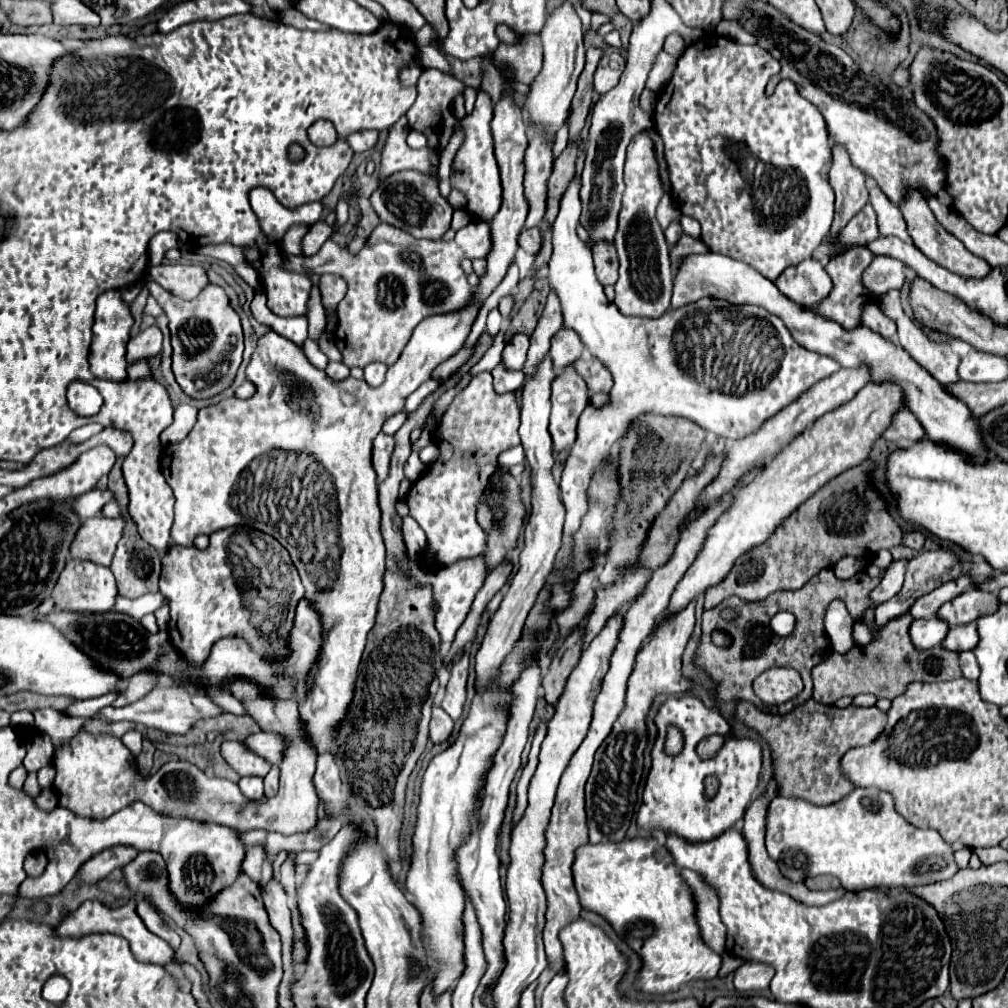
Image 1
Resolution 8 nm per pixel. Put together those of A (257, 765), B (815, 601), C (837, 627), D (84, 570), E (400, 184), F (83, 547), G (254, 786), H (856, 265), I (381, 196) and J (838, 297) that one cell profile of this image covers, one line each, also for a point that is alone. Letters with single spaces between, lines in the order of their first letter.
A
B
C
D
E I
F
G
H J

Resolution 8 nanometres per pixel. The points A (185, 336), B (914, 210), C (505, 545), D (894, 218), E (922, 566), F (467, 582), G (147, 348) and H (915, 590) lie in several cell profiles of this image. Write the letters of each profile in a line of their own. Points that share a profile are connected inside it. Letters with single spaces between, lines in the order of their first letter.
A
B
C
D
E H
F
G

